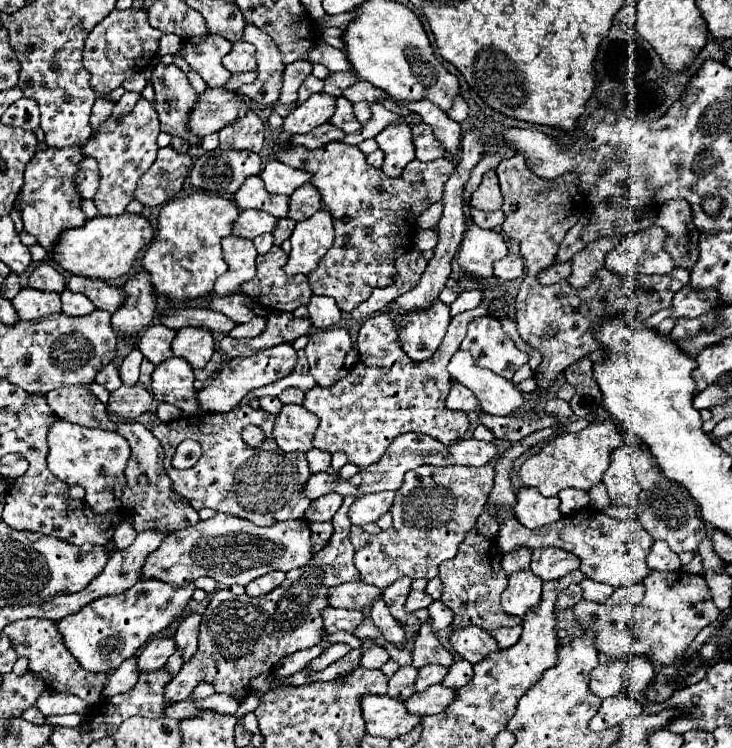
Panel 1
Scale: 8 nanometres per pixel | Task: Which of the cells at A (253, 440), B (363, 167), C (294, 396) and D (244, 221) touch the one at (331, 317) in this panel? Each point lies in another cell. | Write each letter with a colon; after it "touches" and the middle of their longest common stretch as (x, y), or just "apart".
A: apart
B: touches (331, 297)
C: apart
D: apart

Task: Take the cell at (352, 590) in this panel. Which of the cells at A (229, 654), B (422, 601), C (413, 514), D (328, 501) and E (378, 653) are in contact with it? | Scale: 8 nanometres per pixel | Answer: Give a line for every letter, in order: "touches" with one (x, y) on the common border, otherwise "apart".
A: touches (338, 585)
B: apart
C: touches (369, 583)
D: apart
E: apart

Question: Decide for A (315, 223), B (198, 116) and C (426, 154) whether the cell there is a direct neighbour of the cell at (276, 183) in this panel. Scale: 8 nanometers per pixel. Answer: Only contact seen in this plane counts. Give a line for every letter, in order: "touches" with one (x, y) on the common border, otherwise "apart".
A: apart
B: apart
C: apart

